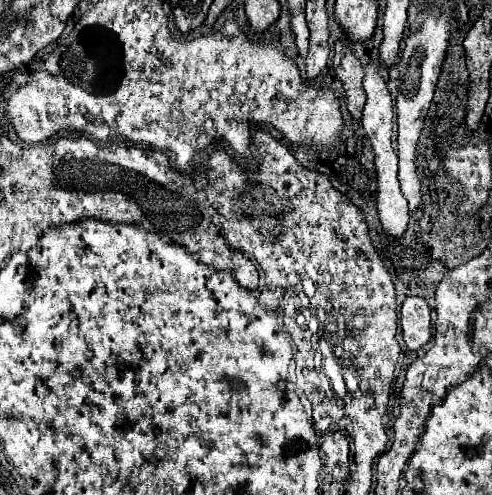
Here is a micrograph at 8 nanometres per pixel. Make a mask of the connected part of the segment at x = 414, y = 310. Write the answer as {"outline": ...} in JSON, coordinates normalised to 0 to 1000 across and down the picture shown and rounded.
{"outline":[[[825,600],[813,624],[817,681],[833,709],[854,705],[878,681],[874,620],[858,600]]]}

